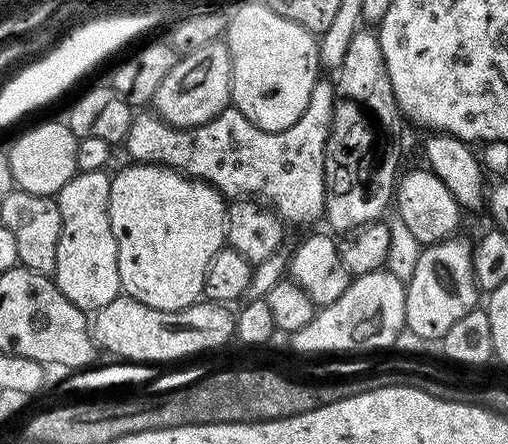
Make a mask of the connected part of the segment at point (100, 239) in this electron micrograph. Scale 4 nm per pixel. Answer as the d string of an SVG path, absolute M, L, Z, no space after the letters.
M107 170L82 171L73 175L58 192L63 227L59 235L58 251L55 253L55 269L52 277L62 295L66 296L73 305L83 309L107 307L110 301L120 298L122 294L118 273L117 241L108 215L110 189L111 178Z

